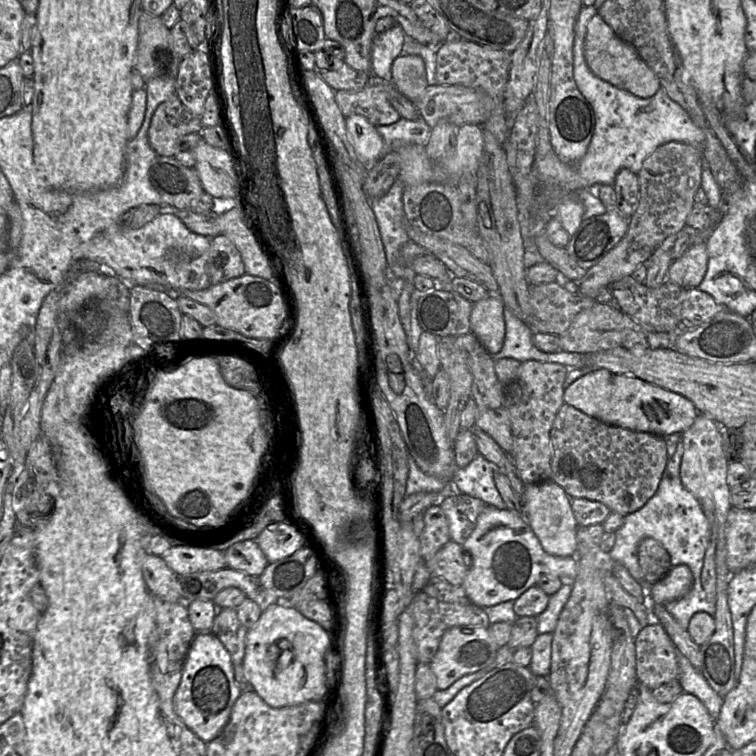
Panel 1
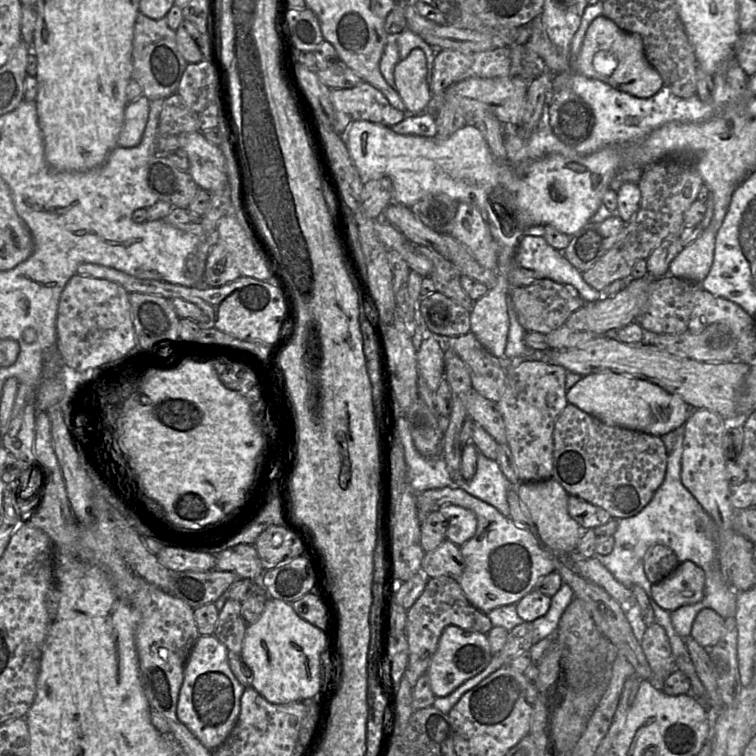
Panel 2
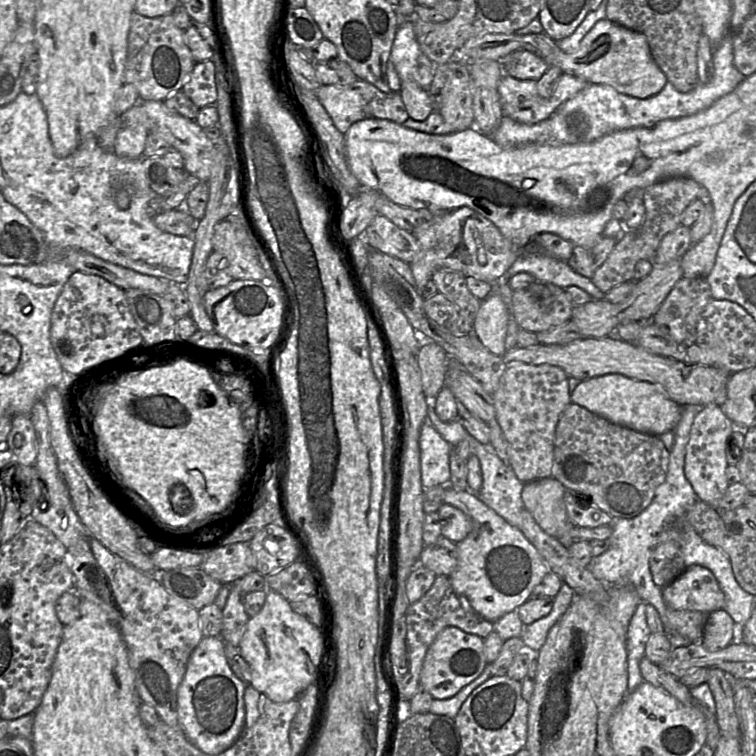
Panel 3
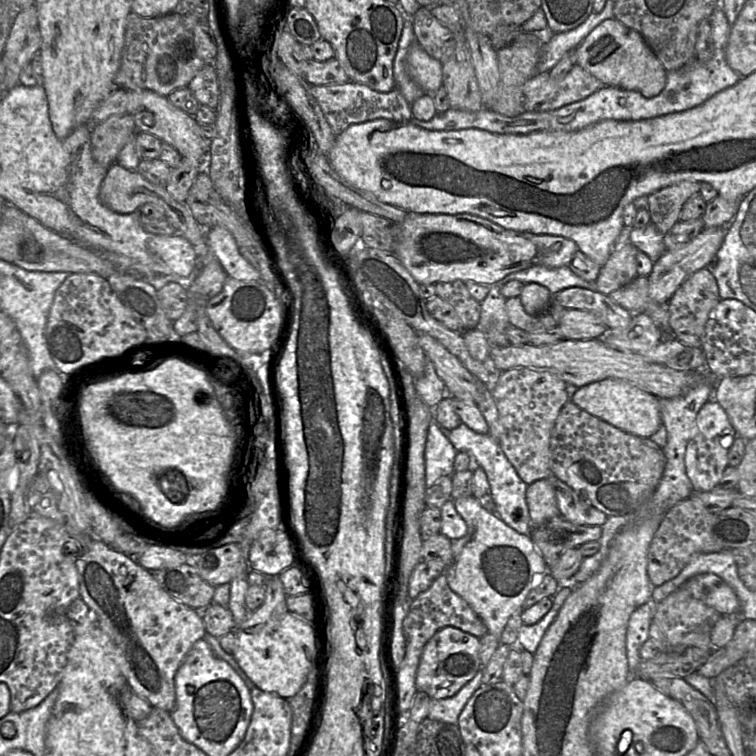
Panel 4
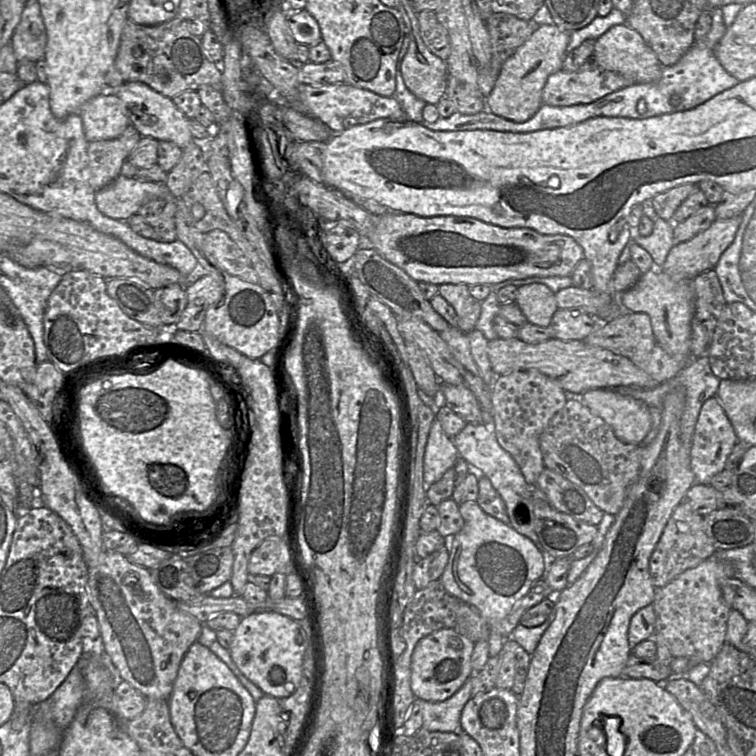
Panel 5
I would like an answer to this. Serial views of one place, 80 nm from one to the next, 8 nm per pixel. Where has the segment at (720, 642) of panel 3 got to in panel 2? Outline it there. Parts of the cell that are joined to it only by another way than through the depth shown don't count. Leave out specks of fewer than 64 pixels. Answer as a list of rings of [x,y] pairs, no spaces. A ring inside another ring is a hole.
[[[704,608],[693,621],[690,637],[701,647],[708,648],[717,644],[724,633],[724,619],[715,611]]]

